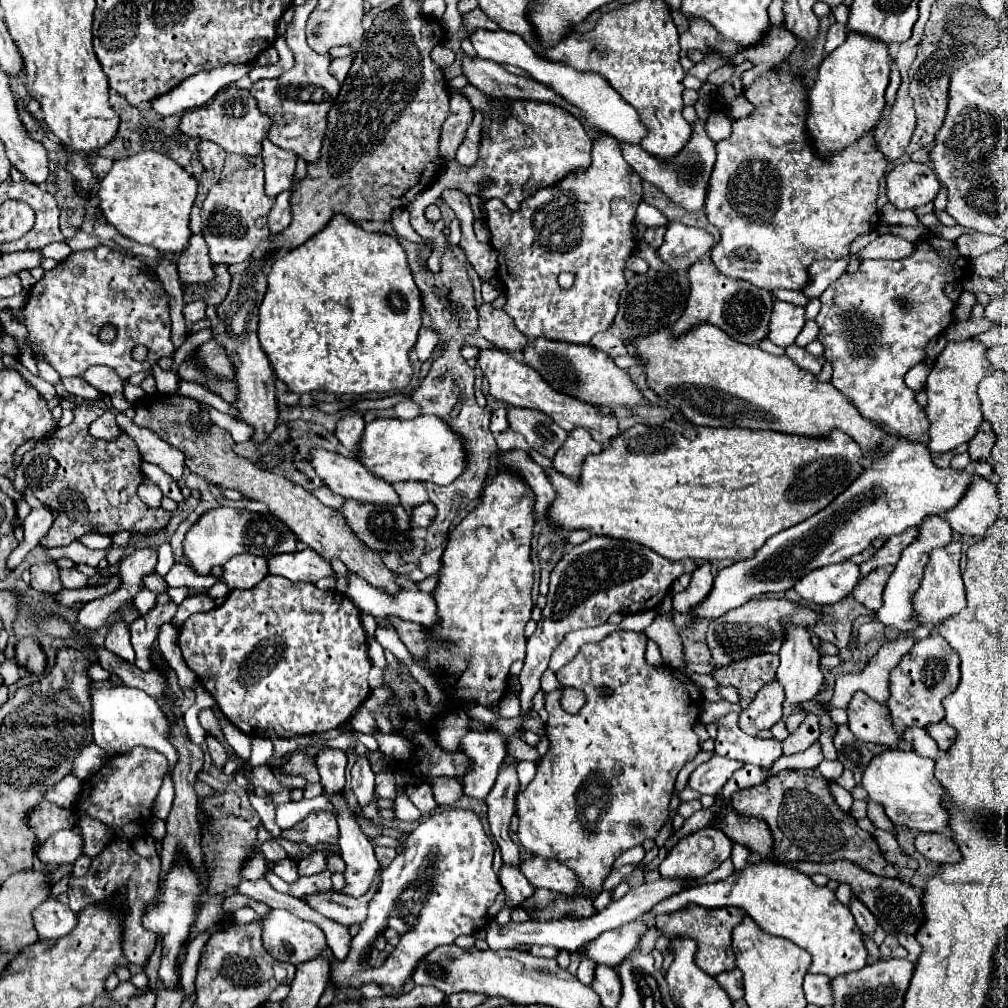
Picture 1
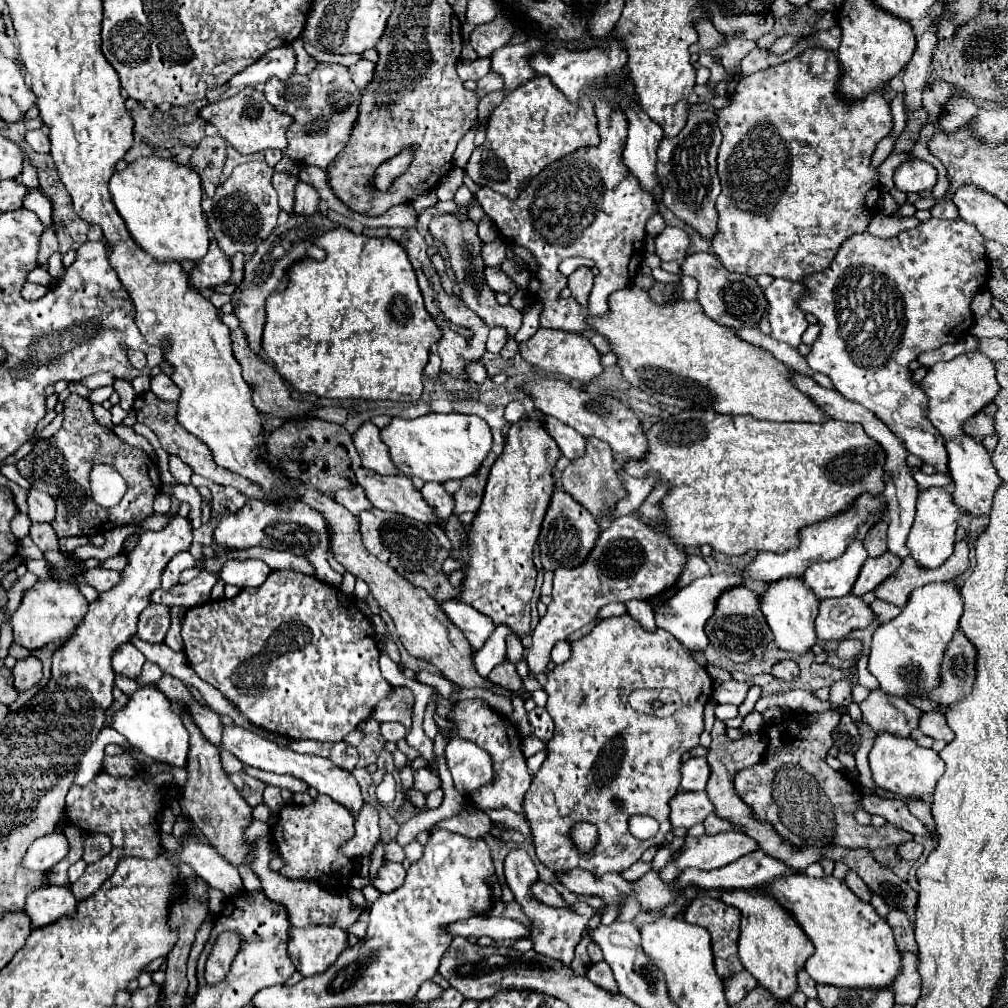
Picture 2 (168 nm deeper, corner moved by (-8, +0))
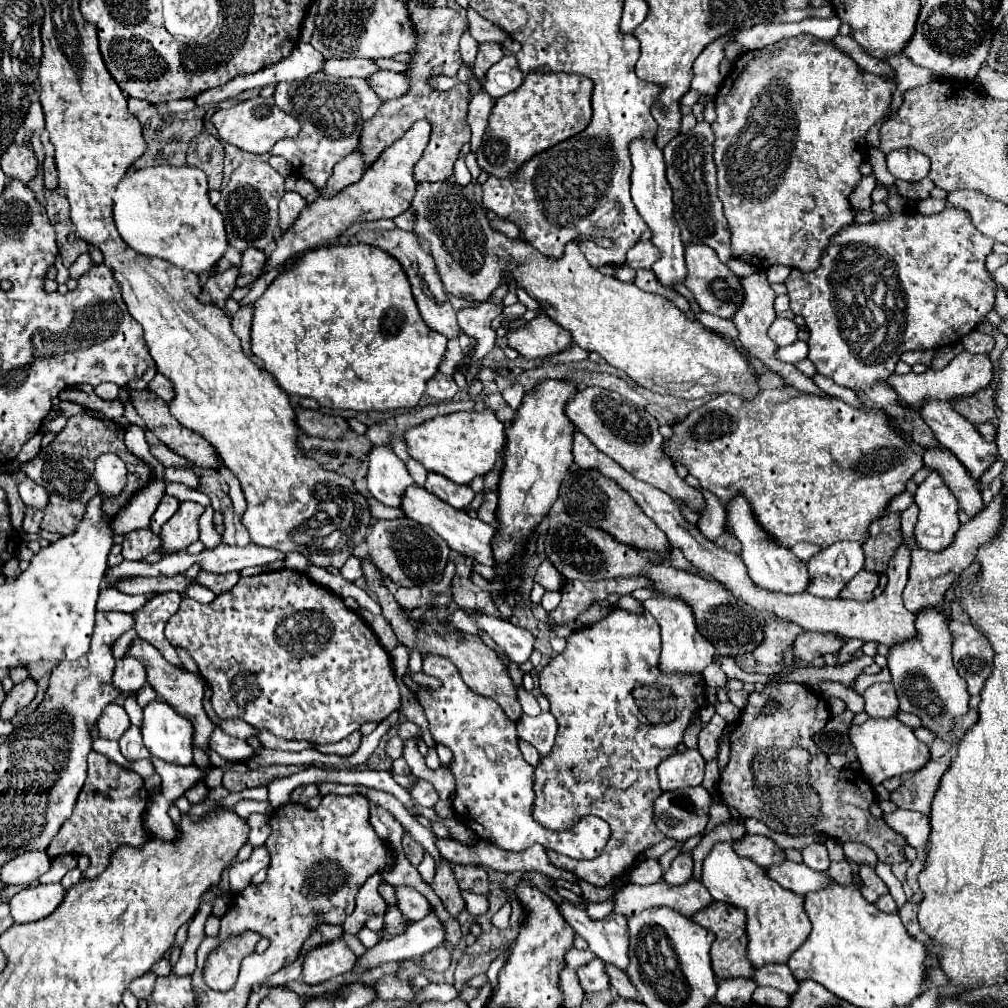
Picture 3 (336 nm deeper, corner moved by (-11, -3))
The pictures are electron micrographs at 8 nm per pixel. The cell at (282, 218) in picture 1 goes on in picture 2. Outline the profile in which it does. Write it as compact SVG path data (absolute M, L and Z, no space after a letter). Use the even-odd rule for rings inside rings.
M305 182L295 186L295 210L293 214L315 214L321 208L321 198L317 190Z

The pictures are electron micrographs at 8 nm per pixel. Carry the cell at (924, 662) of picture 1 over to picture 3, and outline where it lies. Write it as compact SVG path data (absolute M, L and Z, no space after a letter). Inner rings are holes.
M952 619L952 657L956 659L958 675L966 681L970 695L978 695L984 687L984 681L992 673L994 651L986 637L970 623Z

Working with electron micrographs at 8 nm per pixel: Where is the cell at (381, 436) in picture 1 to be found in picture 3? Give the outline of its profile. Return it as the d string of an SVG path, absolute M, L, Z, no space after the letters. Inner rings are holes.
M494 411L450 413L424 421L406 433L406 445L412 459L418 459L428 471L436 471L454 483L470 483L476 475L486 475L494 469L496 459L506 447L504 423Z

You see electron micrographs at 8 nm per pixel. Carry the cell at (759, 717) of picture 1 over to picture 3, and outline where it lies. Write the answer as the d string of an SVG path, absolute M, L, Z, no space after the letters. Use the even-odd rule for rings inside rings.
M804 631L796 639L794 655L802 657L806 663L810 663L814 657L822 657L826 653L838 653L844 647L844 637L830 637L830 633L810 633Z

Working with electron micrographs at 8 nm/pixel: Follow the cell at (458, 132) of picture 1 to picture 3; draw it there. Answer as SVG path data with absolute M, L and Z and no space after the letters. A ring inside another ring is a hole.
M506 55L496 65L490 67L484 89L490 95L498 97L498 95L506 95L506 93L512 93L514 89L518 89L522 85L522 81L524 81L524 73L520 71L516 57Z

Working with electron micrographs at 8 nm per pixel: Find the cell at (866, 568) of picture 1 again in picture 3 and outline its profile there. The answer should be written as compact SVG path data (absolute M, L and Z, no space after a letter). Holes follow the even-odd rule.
M862 571L858 573L846 589L842 589L840 597L842 599L854 599L854 601L870 601L872 591L878 587L878 573L872 571Z

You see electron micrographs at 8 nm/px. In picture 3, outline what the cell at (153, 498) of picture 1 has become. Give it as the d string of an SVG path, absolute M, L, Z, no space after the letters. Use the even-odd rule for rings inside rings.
M164 495L164 499L160 501L156 513L150 519L150 529L158 535L162 531L162 525L176 513L176 509L178 509L178 499L174 499L170 495Z

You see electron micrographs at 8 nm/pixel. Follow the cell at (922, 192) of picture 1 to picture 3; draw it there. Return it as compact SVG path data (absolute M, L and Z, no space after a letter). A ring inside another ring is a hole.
M894 149L886 153L886 163L888 171L904 181L920 181L930 169L930 159L916 149Z

